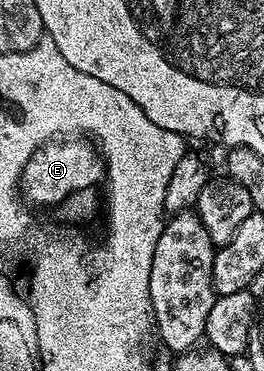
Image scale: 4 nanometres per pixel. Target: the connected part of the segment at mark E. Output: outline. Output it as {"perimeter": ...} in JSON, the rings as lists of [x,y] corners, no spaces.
{"perimeter":[[[65,137],[60,141],[47,142],[38,151],[31,153],[27,165],[23,165],[19,191],[26,204],[42,203],[45,207],[52,203],[53,206],[60,205],[69,195],[96,188],[96,183],[100,179],[102,182],[106,175],[107,164],[88,138]]]}

